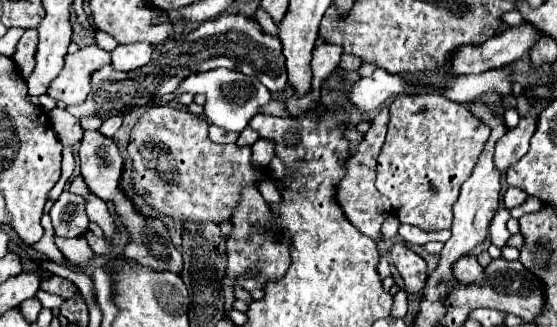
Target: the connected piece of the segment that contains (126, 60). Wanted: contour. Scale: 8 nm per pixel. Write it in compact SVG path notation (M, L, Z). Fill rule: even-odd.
M131 43L131 45L119 45L113 55L113 67L119 71L133 71L151 61L153 47L147 43Z

